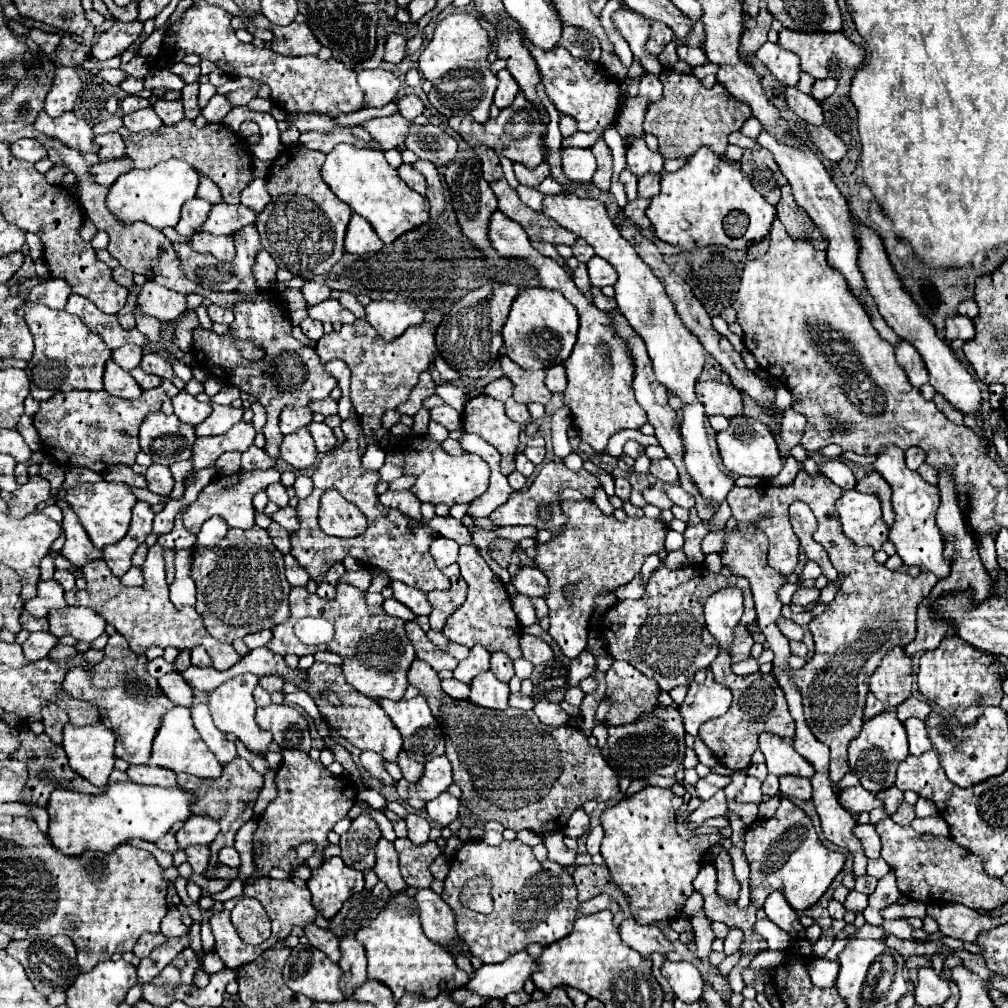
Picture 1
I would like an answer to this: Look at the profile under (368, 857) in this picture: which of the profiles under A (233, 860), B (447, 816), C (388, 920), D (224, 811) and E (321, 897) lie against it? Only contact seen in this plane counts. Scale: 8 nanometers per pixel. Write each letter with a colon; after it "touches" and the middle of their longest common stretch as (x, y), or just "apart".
A: apart
B: apart
C: apart
D: apart
E: touches (348, 865)

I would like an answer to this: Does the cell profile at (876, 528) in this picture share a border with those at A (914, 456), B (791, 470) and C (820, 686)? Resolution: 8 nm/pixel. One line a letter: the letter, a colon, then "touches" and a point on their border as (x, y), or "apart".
A: apart
B: apart
C: touches (842, 527)

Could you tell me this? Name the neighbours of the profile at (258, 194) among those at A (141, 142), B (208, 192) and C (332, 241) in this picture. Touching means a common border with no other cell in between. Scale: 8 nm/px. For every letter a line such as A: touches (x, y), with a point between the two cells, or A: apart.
A: touches (243, 189)
B: apart
C: touches (269, 195)

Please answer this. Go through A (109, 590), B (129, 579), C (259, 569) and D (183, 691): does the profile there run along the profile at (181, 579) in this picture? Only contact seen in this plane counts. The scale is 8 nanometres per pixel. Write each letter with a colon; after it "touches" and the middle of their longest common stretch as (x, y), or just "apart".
A: touches (174, 605)
B: apart
C: touches (193, 579)
D: apart

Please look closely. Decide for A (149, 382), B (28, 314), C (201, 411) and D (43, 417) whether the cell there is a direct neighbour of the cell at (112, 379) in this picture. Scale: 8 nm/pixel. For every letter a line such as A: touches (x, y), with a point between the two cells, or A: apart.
A: touches (136, 382)
B: touches (103, 372)
C: apart
D: touches (121, 397)

